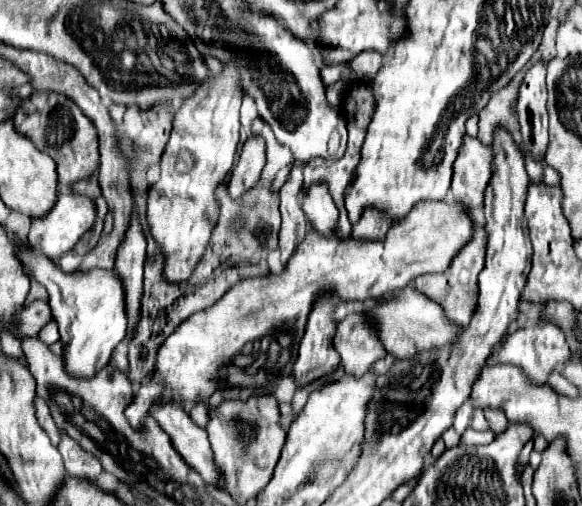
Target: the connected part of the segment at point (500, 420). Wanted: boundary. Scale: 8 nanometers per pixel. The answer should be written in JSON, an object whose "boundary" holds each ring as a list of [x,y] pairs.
{"boundary":[[[486,408],[484,416],[486,416],[490,428],[494,430],[494,434],[500,434],[502,430],[506,430],[508,420],[506,420],[506,416],[504,416],[504,412],[500,408]]]}

